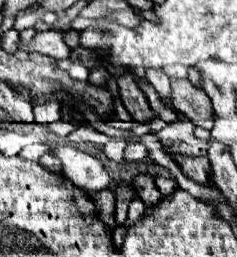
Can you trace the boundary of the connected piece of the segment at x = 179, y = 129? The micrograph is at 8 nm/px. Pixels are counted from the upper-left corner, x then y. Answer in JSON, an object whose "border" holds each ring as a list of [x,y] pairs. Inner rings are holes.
{"border":[[[176,120],[167,124],[167,127],[159,133],[159,141],[163,145],[173,145],[173,143],[187,143],[195,140],[195,125],[191,120]]]}

